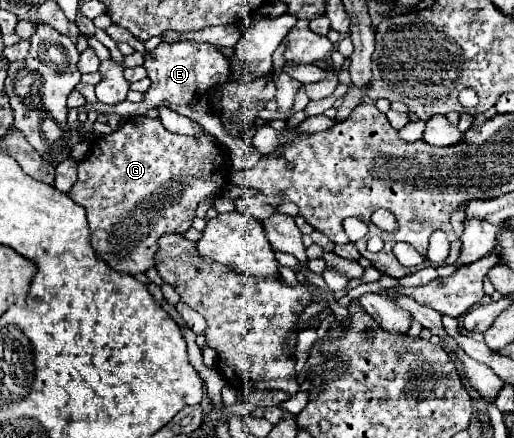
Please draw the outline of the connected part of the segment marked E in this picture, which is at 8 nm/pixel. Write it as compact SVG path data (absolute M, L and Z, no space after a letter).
M179 40L179 42L163 42L151 52L145 54L145 64L143 68L147 70L147 76L151 78L151 86L147 90L144 99L139 103L125 100L115 106L103 106L101 102L89 104L81 110L97 110L97 112L117 112L121 116L143 116L147 110L157 108L157 106L167 106L177 114L183 114L197 122L203 130L213 134L217 140L227 149L228 164L231 171L249 170L255 166L261 158L261 154L251 146L247 146L241 138L234 138L225 132L221 126L221 120L213 114L207 98L209 88L223 84L231 76L231 62L221 54L221 50L213 44L205 42L193 42L193 40Z

